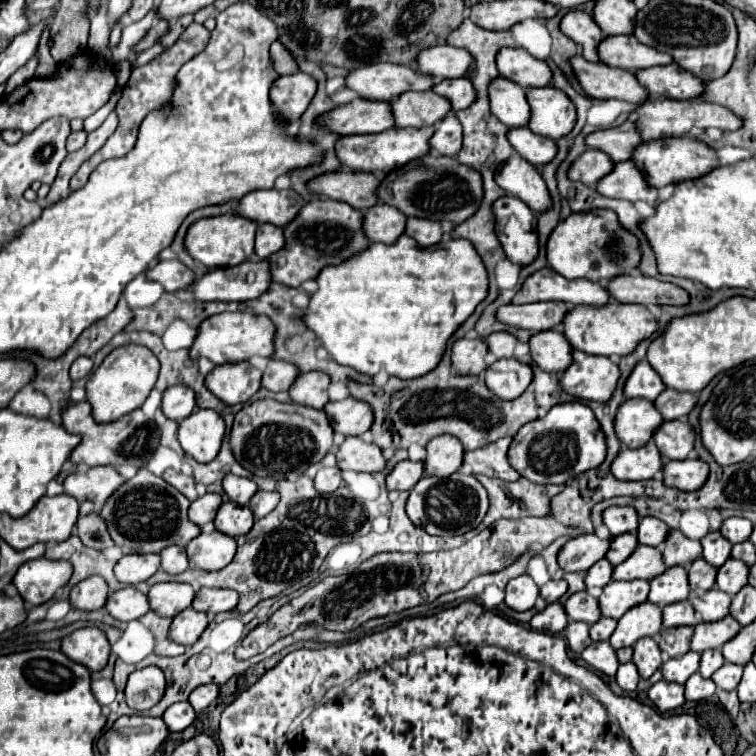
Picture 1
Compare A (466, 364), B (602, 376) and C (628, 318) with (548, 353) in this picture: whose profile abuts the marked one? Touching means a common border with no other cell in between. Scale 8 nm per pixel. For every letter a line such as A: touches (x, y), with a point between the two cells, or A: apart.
A: apart
B: touches (569, 363)
C: touches (566, 339)

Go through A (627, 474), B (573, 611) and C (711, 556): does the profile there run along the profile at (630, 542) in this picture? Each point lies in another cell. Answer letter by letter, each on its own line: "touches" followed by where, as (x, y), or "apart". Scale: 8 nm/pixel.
A: apart
B: apart
C: apart

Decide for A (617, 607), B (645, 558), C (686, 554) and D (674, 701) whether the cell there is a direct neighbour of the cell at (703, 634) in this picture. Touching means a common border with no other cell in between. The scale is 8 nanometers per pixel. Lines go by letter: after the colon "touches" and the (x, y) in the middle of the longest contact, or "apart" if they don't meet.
A: apart
B: apart
C: apart
D: apart

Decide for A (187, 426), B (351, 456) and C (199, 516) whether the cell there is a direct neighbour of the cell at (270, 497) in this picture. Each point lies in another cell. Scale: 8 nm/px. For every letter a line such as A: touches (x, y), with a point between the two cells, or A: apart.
A: apart
B: apart
C: apart

